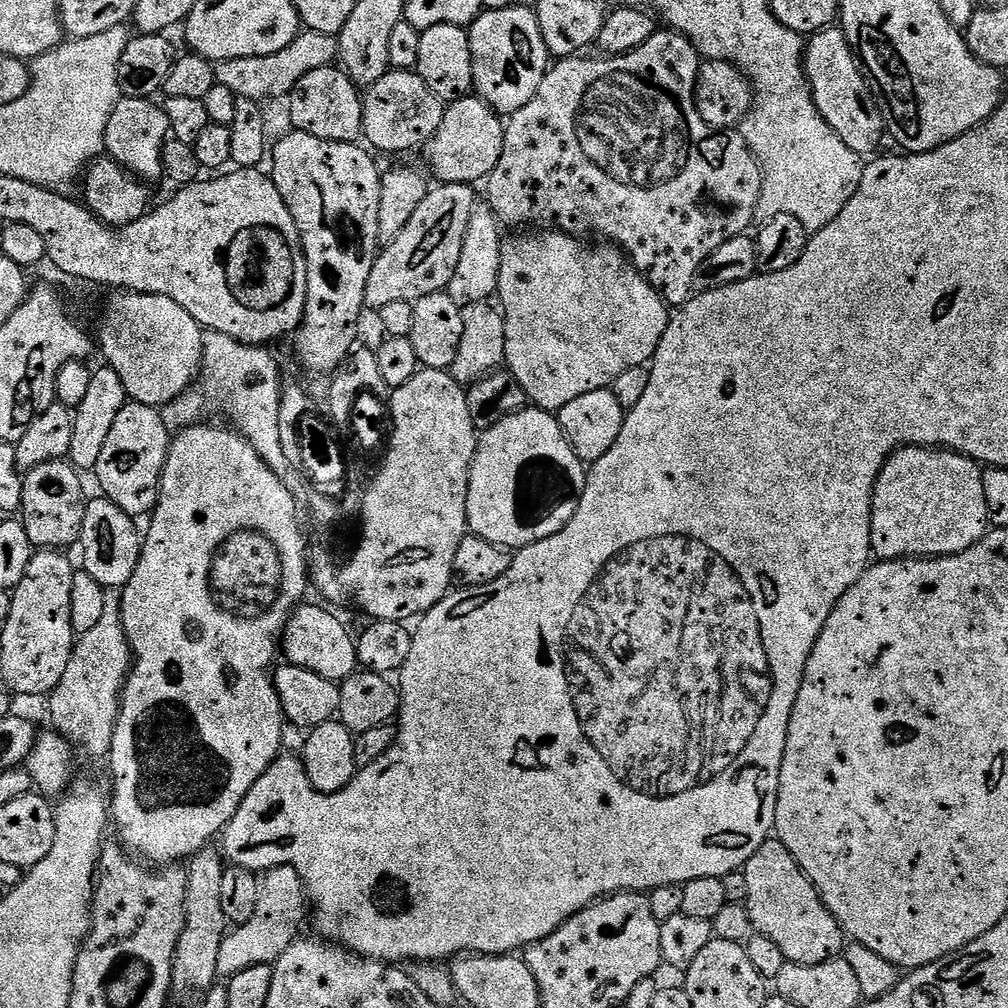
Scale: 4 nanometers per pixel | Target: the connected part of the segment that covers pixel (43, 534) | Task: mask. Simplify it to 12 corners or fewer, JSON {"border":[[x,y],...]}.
{"border":[[67,459],[24,472],[19,515],[36,550],[68,550],[89,497]]}

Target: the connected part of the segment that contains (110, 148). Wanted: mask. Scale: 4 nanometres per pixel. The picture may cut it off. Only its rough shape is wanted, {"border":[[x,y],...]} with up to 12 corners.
{"border":[[122,98],[104,152],[141,182],[165,179],[170,133],[155,99]]}

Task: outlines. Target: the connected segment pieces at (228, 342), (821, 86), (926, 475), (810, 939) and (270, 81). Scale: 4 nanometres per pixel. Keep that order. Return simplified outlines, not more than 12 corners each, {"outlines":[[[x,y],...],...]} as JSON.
{"outlines":[[[204,337],[192,387],[168,429],[225,412],[272,472],[278,432],[282,377],[264,346]],[[843,28],[813,34],[804,73],[830,130],[861,158],[884,114]],[[900,448],[876,479],[877,561],[953,556],[990,530],[984,468]],[[770,838],[745,862],[752,931],[790,964],[844,951],[839,922]],[[302,30],[278,54],[219,61],[242,99],[287,98],[333,67],[337,37]]]}

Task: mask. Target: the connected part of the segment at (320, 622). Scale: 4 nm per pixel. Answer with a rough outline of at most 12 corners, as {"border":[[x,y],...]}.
{"border":[[305,602],[282,633],[287,663],[343,682],[358,670],[356,636]]}

